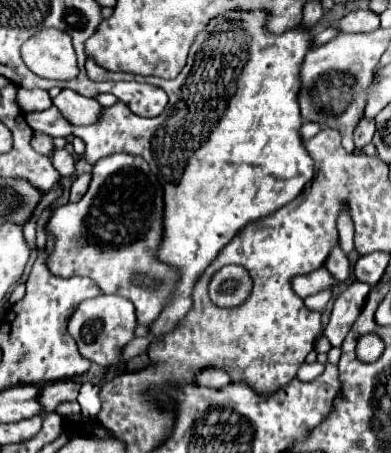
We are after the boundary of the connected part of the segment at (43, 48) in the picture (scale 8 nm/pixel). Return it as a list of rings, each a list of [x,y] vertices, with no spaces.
[[[55,27],[41,29],[21,45],[25,65],[45,79],[67,81],[79,75],[77,55],[69,33]]]

